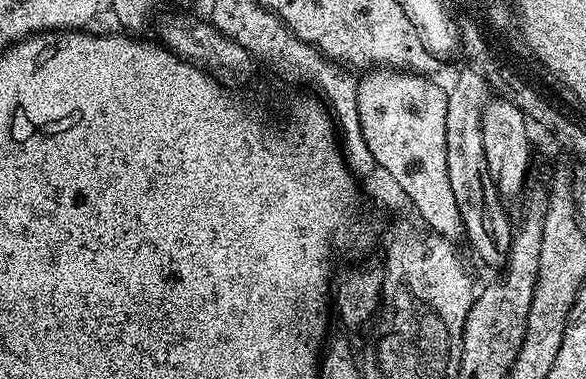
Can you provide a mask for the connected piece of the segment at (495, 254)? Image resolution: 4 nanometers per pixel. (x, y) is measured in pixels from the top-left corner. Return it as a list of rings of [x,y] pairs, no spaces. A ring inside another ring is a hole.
[[[470,68],[460,69],[457,82],[447,92],[445,152],[449,168],[449,188],[453,188],[453,196],[457,199],[457,212],[461,212],[465,242],[475,249],[476,256],[485,265],[502,268],[507,264],[513,222],[507,219],[507,210],[503,207],[506,205],[489,172],[489,160],[485,160],[485,144],[481,141],[481,116],[488,101],[489,87],[486,77]]]

